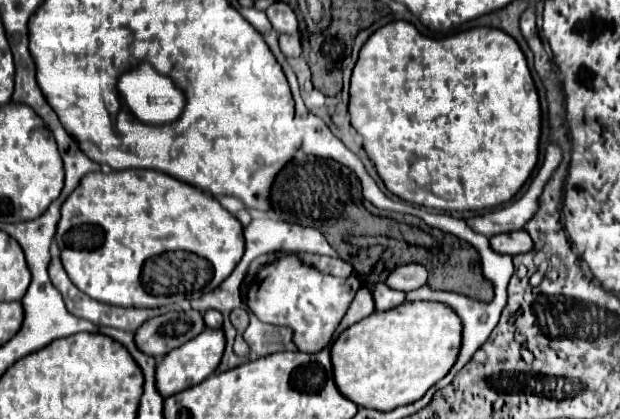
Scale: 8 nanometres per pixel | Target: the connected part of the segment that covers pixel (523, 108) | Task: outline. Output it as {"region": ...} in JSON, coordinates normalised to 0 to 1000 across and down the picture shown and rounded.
{"region":[[[635,50],[619,60],[581,117],[577,150],[568,169],[568,193],[565,193],[561,265],[565,265],[568,303],[587,327],[587,356],[603,379],[610,418],[616,422],[626,456],[642,465],[648,480],[671,484],[690,499],[748,508],[748,504],[777,504],[777,499],[813,489],[839,456],[839,446],[855,427],[858,408],[868,394],[868,346],[871,346],[871,317],[874,317],[874,260],[871,260],[868,212],[861,203],[861,189],[855,179],[855,165],[839,107],[832,103],[829,88],[823,88],[819,79],[806,69],[768,64],[768,69],[735,79],[729,88],[694,93],[694,88],[684,88],[665,55],[655,55],[655,50]]]}

